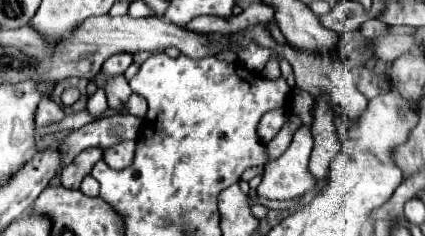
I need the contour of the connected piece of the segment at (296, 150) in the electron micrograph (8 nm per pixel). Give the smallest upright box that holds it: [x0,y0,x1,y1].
[257,125,317,199]

